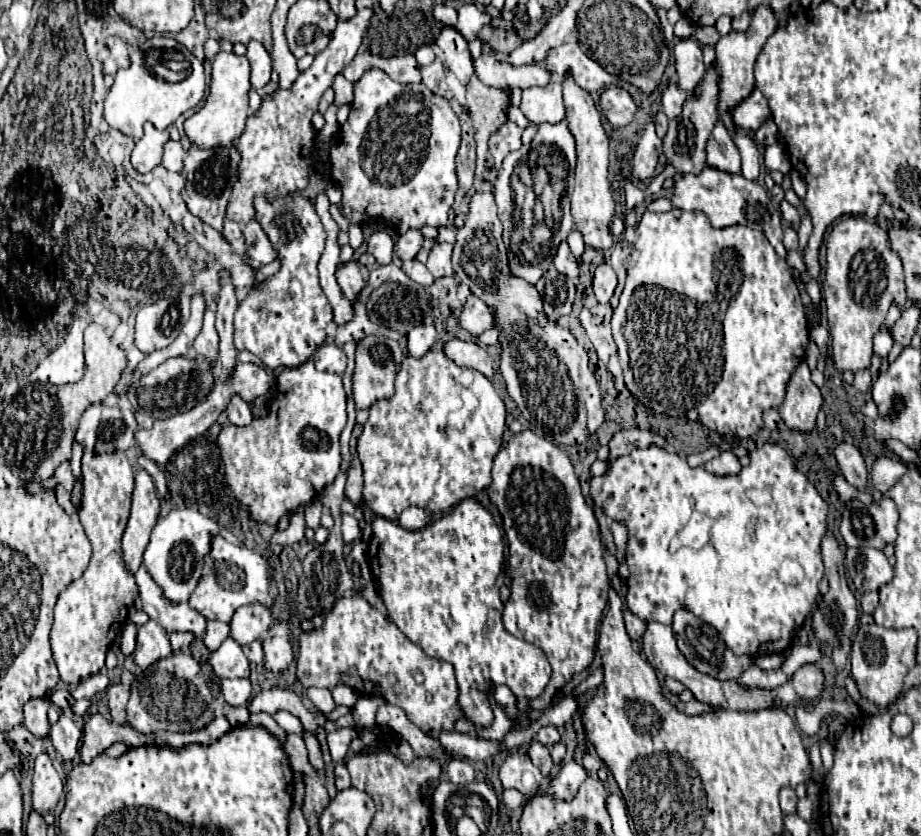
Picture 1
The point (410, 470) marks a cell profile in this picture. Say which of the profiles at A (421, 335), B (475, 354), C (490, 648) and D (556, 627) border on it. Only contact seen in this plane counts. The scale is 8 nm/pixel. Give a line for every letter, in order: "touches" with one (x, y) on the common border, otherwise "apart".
A: touches (421, 356)
B: touches (465, 366)
C: touches (459, 502)
D: touches (492, 464)

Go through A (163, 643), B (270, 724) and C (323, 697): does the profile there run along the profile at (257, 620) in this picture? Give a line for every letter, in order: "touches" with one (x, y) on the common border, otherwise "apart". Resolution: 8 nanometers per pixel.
A: apart
B: apart
C: apart

